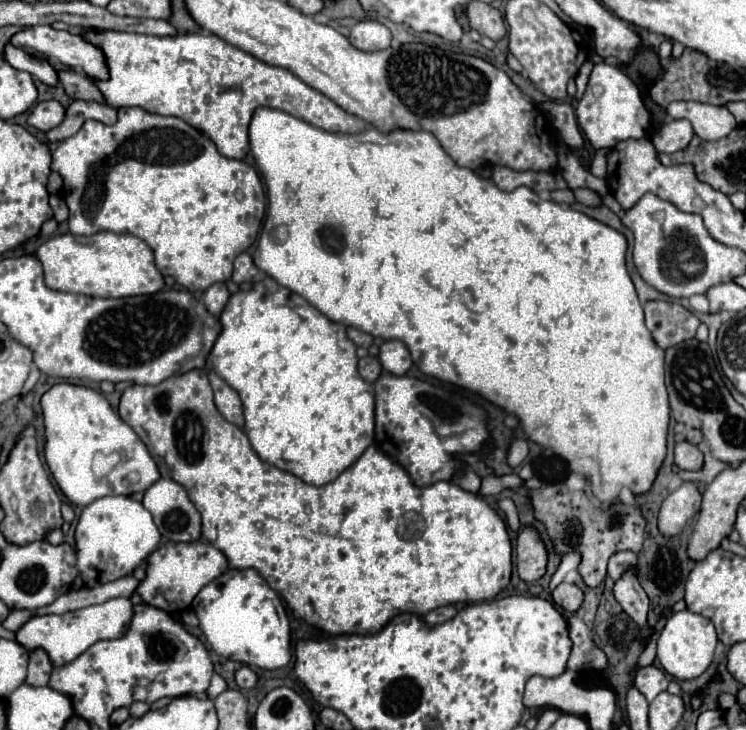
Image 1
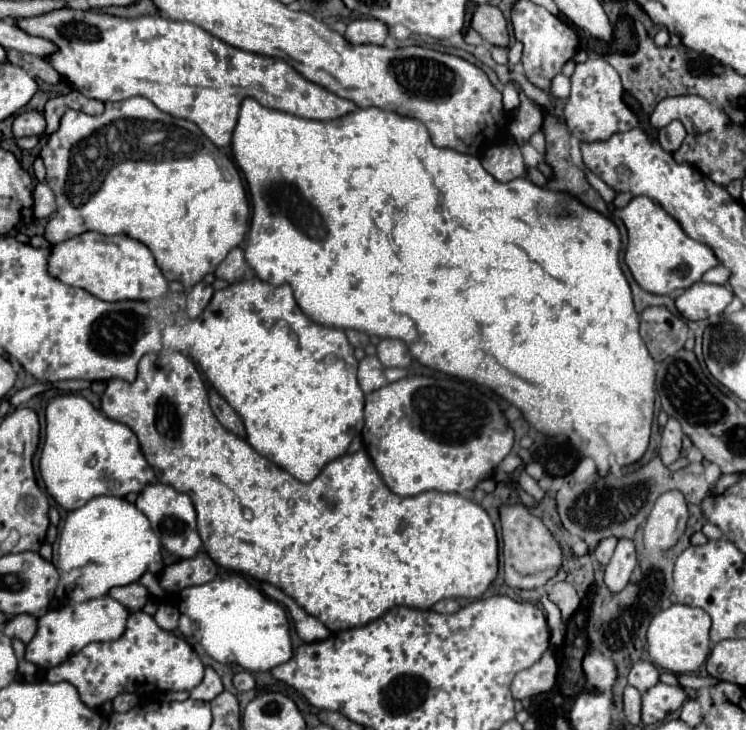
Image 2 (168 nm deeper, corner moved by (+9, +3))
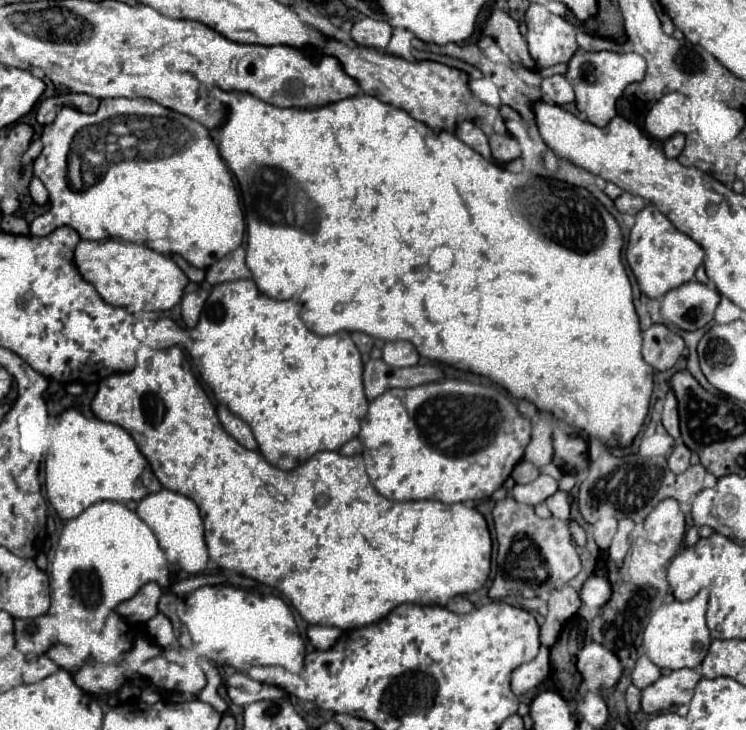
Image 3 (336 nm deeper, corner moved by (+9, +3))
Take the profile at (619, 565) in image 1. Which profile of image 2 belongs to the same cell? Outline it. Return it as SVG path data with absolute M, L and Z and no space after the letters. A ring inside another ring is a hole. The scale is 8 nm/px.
M606 537L606 539L600 539L598 547L594 549L594 557L596 557L602 565L606 565L606 563L610 561L612 553L614 553L614 547L616 547L616 537Z

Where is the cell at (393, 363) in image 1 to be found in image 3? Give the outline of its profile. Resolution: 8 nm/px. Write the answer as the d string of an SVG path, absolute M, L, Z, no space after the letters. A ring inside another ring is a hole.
M388 341L382 349L382 359L392 367L412 367L420 355L410 341Z

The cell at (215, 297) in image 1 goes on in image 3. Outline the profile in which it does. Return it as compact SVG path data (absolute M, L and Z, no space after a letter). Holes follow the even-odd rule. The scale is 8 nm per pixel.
M202 287L188 293L188 295L184 295L184 299L182 299L182 319L188 327L196 325L206 299L208 299L208 291L202 289Z

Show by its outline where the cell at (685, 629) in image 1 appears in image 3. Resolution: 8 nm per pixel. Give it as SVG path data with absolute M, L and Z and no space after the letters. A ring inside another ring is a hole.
M702 589L690 601L672 601L662 605L652 617L644 631L644 647L654 665L666 669L694 669L702 663L710 649L710 633L706 627L706 605L708 605L708 589Z

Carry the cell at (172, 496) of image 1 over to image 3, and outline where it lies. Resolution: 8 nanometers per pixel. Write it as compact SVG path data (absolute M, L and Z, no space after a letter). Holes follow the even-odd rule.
M160 489L156 493L146 495L136 509L138 517L154 531L158 537L160 549L166 553L168 561L182 567L186 573L200 575L206 569L208 563L208 551L204 543L204 527L202 527L202 517L196 507L196 503L182 493L170 491L170 489Z

